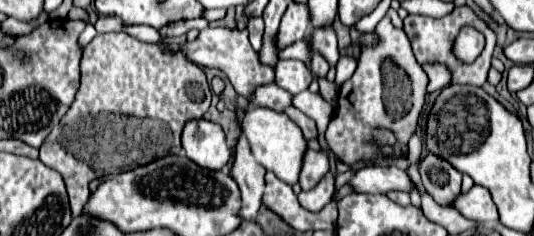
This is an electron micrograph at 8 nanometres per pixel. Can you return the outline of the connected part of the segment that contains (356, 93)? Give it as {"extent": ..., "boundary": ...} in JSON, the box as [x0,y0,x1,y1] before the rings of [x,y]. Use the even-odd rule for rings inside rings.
{"extent":[325,16,429,164],"boundary":[[[387,16],[377,24],[375,32],[379,36],[379,44],[373,48],[361,50],[357,70],[341,86],[337,112],[331,118],[329,128],[325,132],[325,140],[329,148],[345,164],[353,164],[357,160],[373,158],[379,154],[379,148],[373,142],[373,128],[377,126],[391,128],[399,136],[399,140],[407,142],[409,134],[415,132],[417,128],[417,120],[425,104],[425,94],[427,94],[425,88],[429,80],[423,68],[419,66],[419,62],[415,60],[405,32],[395,28]],[[385,78],[391,78],[397,82],[397,92],[387,92]],[[387,104],[397,104],[397,112],[393,110],[387,112]]]}

